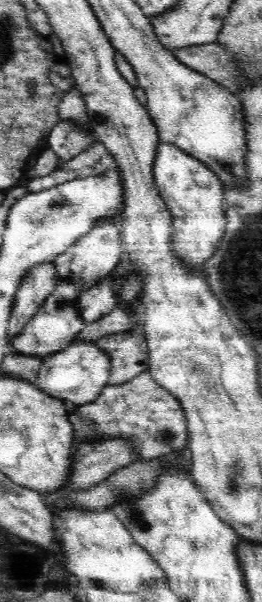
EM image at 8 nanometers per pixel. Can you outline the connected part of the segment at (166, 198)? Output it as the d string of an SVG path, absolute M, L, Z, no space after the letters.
M165 142L157 146L152 172L155 187L173 216L174 253L181 262L204 271L204 261L217 251L227 225L223 182L199 159Z

